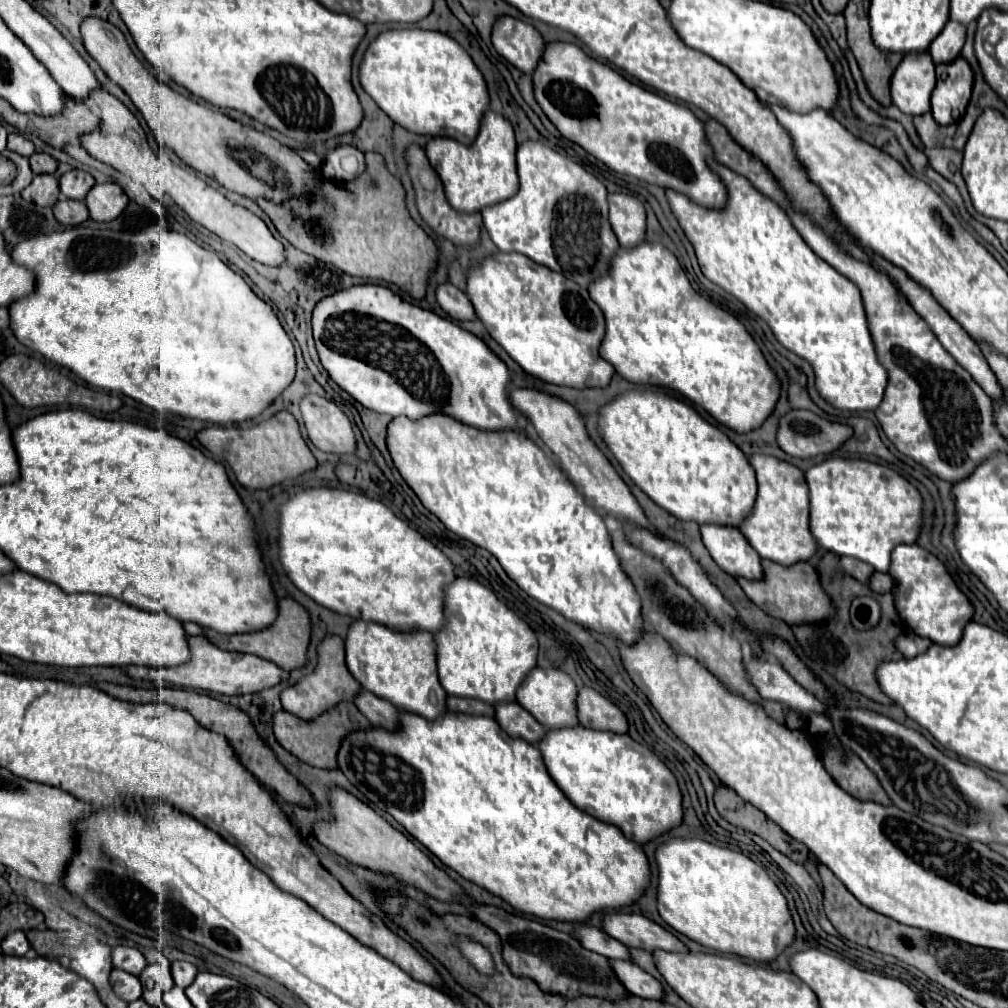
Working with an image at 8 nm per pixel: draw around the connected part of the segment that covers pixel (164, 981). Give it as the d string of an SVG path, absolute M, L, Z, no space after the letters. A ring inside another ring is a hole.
M163 959L161 963L151 963L145 967L145 971L139 975L141 983L145 985L149 979L153 981L153 985L159 989L159 991L167 991L169 987L173 987L171 983L171 971L169 971L169 961Z

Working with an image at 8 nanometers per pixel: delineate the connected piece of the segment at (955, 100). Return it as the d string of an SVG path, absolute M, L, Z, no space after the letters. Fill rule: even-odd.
M963 57L937 67L937 85L931 95L931 115L937 123L949 125L965 115L973 85L973 71Z

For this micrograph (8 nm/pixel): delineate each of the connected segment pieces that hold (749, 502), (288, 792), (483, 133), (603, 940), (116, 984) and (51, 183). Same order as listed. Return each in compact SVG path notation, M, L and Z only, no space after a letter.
M633 389L619 393L613 401L599 409L597 431L631 481L677 519L695 521L699 525L739 525L755 503L755 475L739 447L731 443L723 431L707 423L691 405L673 399L663 391Z
M97 683L95 687L99 687L101 691L121 699L121 701L133 701L133 703L167 703L171 707L179 707L183 711L189 711L197 723L201 727L205 727L207 731L213 731L213 733L219 733L219 735L225 735L229 745L233 747L233 751L237 753L241 765L251 773L255 775L259 781L267 783L271 789L275 789L285 801L289 803L297 803L297 805L311 805L311 797L309 793L297 783L297 779L293 775L289 775L275 759L273 751L257 737L257 733L253 731L249 719L245 713L241 713L237 707L231 707L231 705L225 705L209 695L201 695L201 693L195 693L195 691L187 691L187 689L135 689L135 687L127 687L127 685L111 685L111 683Z
M493 111L481 119L479 135L473 145L463 145L449 137L433 137L427 147L427 159L443 181L447 201L453 209L475 213L487 205L501 203L517 193L517 167L515 167L515 135L511 123Z
M577 927L571 933L585 949L595 951L607 959L629 959L629 951L623 943L619 943L617 939L609 937L607 933L603 933L597 927Z
M113 969L109 975L109 983L115 991L117 997L121 997L123 1001L135 1001L141 997L141 983L135 975L121 971L121 969Z
M35 175L31 185L21 191L21 197L39 207L51 207L59 199L59 183L53 175Z

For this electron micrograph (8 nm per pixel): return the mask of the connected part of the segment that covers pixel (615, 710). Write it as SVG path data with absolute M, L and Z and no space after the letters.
M581 687L577 691L577 719L589 729L627 733L627 719L619 707L591 687Z

